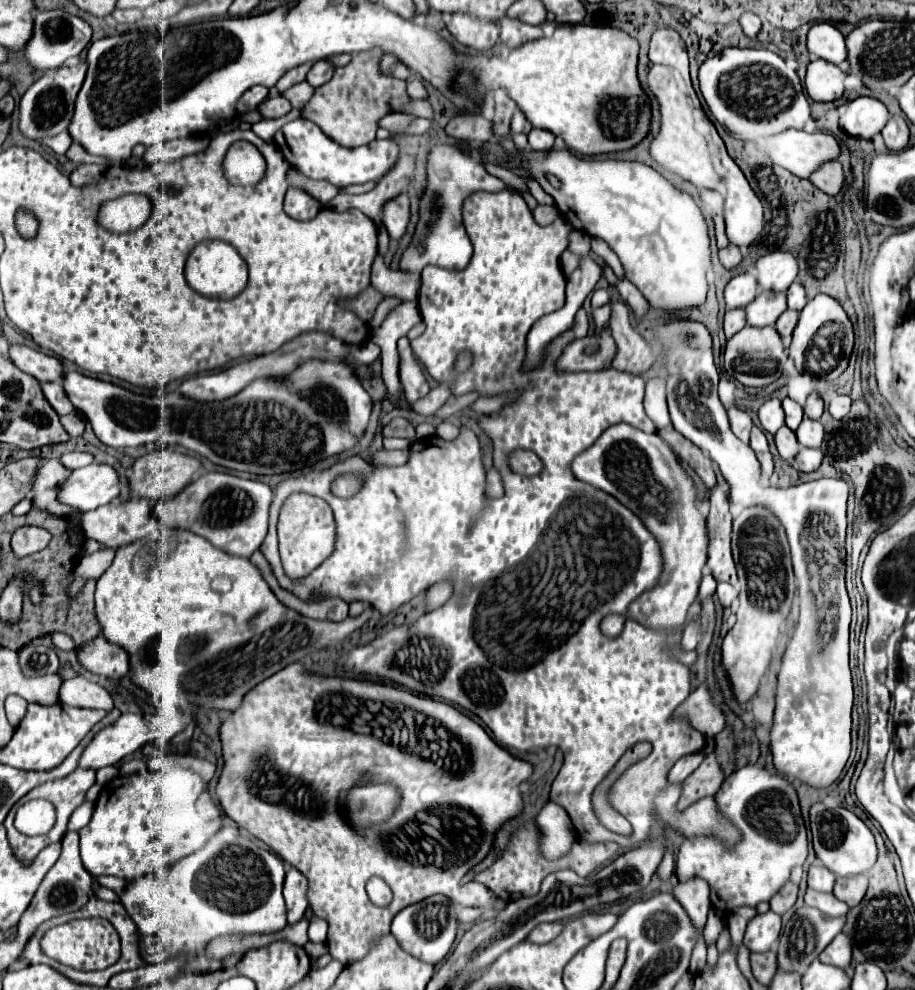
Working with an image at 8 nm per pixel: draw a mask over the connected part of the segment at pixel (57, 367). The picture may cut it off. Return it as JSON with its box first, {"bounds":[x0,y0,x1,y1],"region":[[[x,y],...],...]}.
{"bounds":[9,344,63,382],"region":[[[9,344],[9,358],[15,366],[19,366],[23,372],[35,376],[39,382],[51,382],[63,378],[63,366],[57,358],[47,356],[45,352],[31,350],[23,344]]]}

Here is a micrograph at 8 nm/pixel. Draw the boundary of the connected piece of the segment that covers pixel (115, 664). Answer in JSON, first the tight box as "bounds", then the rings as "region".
{"bounds":[77,636,129,680],"region":[[[97,636],[95,640],[89,640],[83,648],[79,648],[77,660],[87,672],[113,678],[113,680],[129,672],[127,652],[121,646],[115,646],[101,636]]]}

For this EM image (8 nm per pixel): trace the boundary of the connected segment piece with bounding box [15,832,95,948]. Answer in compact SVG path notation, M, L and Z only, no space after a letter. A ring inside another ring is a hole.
M67 832L61 840L61 856L59 860L53 864L53 868L45 874L43 882L39 884L39 890L35 892L29 908L23 912L21 920L19 920L19 936L15 940L15 944L19 948L23 948L23 944L29 940L29 936L35 932L35 928L59 914L67 914L73 912L77 908L83 908L87 904L87 900L91 898L91 886L95 884L93 876L83 868L83 862L79 858L79 834L77 832Z

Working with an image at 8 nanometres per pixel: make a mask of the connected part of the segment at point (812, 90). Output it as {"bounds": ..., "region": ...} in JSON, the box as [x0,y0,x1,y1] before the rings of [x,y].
{"bounds":[805,60,845,102],"region":[[[813,60],[807,66],[805,90],[815,102],[833,102],[843,96],[845,72],[825,60]]]}

